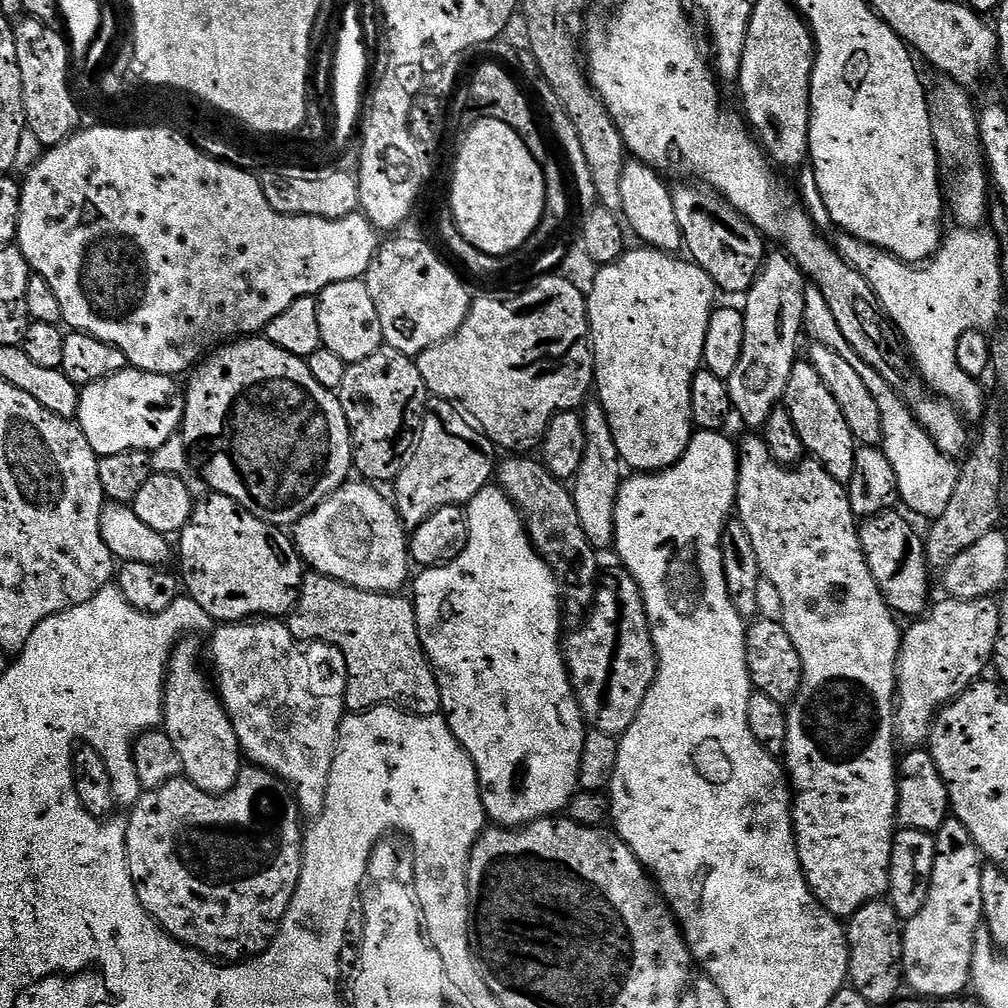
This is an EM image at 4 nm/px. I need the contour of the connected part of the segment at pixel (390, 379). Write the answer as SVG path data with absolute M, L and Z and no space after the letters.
M381 346L380 349L374 354L370 354L370 358L362 358L362 362L357 364L349 364L346 374L342 378L342 386L338 389L338 395L340 398L340 405L342 410L346 414L346 422L350 426L352 431L352 463L355 471L361 472L363 479L368 482L380 482L376 480L388 480L388 482L395 481L396 476L404 468L404 461L408 459L412 454L412 449L418 439L418 416L415 416L416 408L415 404L419 402L420 395L425 395L426 389L424 387L424 379L422 374L418 370L415 359L406 354L402 354L398 350L387 346Z

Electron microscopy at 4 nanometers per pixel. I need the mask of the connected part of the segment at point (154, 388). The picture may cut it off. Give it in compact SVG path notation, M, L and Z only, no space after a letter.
M126 367L118 374L110 374L93 384L86 384L80 388L80 405L75 419L80 425L86 442L96 451L97 457L123 452L147 452L158 450L162 442L181 431L184 423L184 392L175 379L162 374L150 374L134 367Z

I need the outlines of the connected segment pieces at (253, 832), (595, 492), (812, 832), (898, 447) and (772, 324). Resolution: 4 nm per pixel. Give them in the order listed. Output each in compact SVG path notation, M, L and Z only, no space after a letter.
M244 766L240 769L240 776L236 779L236 785L223 792L221 796L211 796L208 792L198 790L187 778L177 778L166 782L162 786L145 791L140 800L130 809L127 817L128 833L126 834L126 846L128 847L128 873L136 887L136 893L140 899L140 905L149 912L152 919L174 939L181 944L187 944L198 952L217 962L240 962L245 958L258 956L267 950L269 944L276 937L276 929L280 927L282 918L288 909L288 903L292 900L294 890L298 886L300 877L300 854L302 851L302 827L300 828L301 813L297 805L284 800L286 785L279 776L269 772L267 768L259 766Z
M599 402L585 403L580 421L586 434L586 450L582 454L582 466L578 466L578 474L570 481L574 510L578 510L582 534L586 534L592 547L597 550L611 549L616 539L616 499L622 483L622 461L610 430L610 422L606 418L606 410Z
M748 434L744 441L739 441L738 455L738 486L736 487L736 507L738 519L746 526L746 534L750 534L750 542L754 542L754 554L758 554L760 570L765 581L772 583L776 596L780 599L780 612L786 634L790 634L790 642L798 650L800 667L798 669L798 687L795 696L787 705L788 725L784 735L784 751L782 764L790 781L792 793L792 822L796 834L796 849L800 855L800 865L804 877L808 879L808 889L816 895L816 901L837 918L851 918L864 904L879 900L888 890L888 867L892 853L892 837L897 827L896 819L896 778L898 775L898 741L896 739L896 659L900 657L900 641L902 628L899 628L897 617L880 593L880 587L870 574L870 566L864 557L860 545L858 517L850 510L848 490L811 458L800 460L795 466L778 464L771 456L763 439L756 434Z
M825 322L820 328L818 340L819 343L830 346L830 350L842 354L842 358L846 358L846 362L850 362L850 366L854 366L858 378L862 378L862 382L866 382L870 394L874 394L874 398L878 402L878 410L882 414L882 430L884 431L882 447L886 458L890 458L890 466L894 466L894 478L898 478L899 503L905 504L909 508L909 510L907 509L909 513L917 512L920 516L928 516L927 518L940 516L942 510L946 510L946 506L954 494L954 486L960 477L957 461L953 457L943 456L936 449L936 443L928 437L928 433L917 422L908 405L892 391L886 378L882 378L882 374L878 374L878 370L874 370L858 358L858 354L850 346L850 342L846 342L846 338L842 338L842 330L838 330L836 324Z
M775 251L767 253L760 272L743 297L742 358L738 358L738 367L728 379L728 393L735 415L740 415L752 430L763 429L771 412L783 401L784 391L790 382L790 370L798 363L796 343L800 340L800 328L802 332L806 324L806 277L791 256Z

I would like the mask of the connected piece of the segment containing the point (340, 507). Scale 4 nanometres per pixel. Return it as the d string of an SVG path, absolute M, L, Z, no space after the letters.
M346 482L294 525L294 543L301 560L317 576L329 576L346 586L367 592L396 594L408 580L410 565L410 540L404 522L396 512L396 505L379 492L379 487L368 482Z

